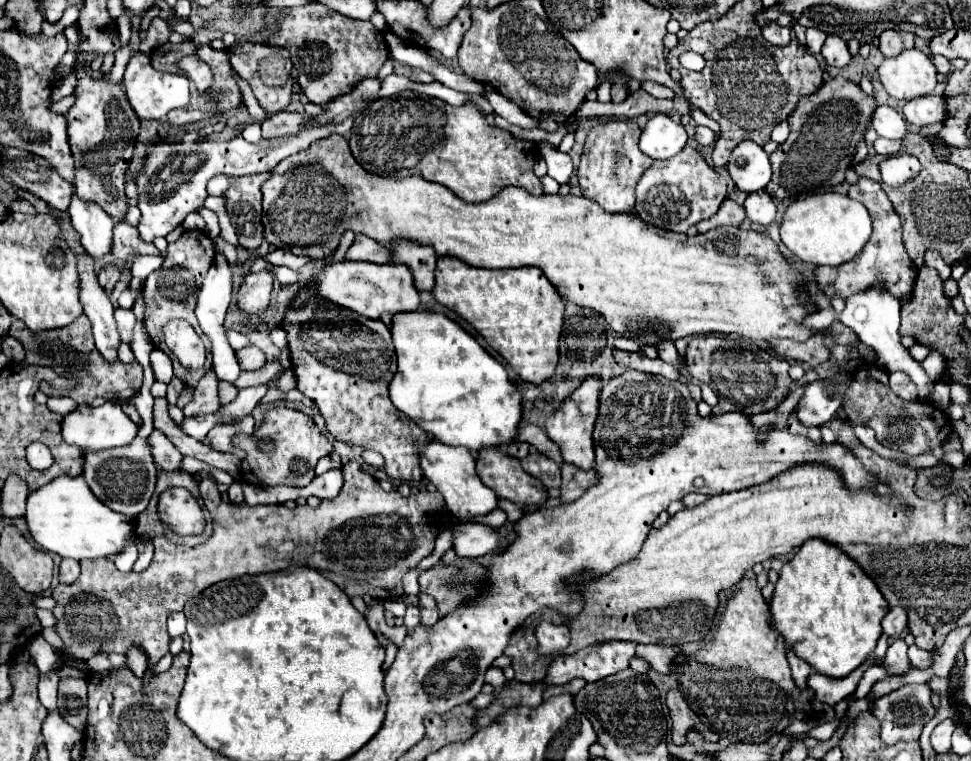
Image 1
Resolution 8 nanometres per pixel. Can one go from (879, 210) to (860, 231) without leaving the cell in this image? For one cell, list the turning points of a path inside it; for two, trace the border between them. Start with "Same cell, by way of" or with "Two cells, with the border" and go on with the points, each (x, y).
Two cells, with the border (840, 265), (853, 260), (864, 249), (872, 233), (871, 216), (868, 209), (859, 200), (850, 198), (848, 195)

